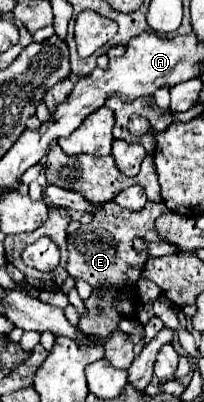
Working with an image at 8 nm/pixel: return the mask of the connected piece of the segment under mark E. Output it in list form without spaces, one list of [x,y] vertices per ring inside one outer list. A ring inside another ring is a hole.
[[[106,202],[104,208],[100,208],[96,212],[96,216],[90,224],[80,226],[74,234],[68,236],[68,248],[70,248],[68,264],[66,264],[68,274],[74,276],[74,278],[84,278],[94,288],[92,296],[84,302],[86,312],[80,318],[80,324],[78,324],[80,330],[84,330],[86,334],[102,336],[102,338],[114,334],[118,330],[120,320],[124,318],[114,308],[114,304],[120,302],[122,296],[128,296],[132,300],[134,316],[136,316],[138,302],[130,292],[126,272],[130,268],[142,270],[146,260],[148,260],[148,254],[146,252],[136,252],[134,246],[132,246],[132,240],[136,236],[144,236],[150,242],[150,248],[174,248],[174,252],[178,252],[178,248],[174,244],[168,244],[168,242],[160,240],[158,232],[154,230],[154,218],[158,218],[160,214],[166,214],[166,212],[170,212],[170,208],[164,202],[158,202],[158,204],[156,202],[146,202],[146,206],[140,212],[130,212],[126,208],[116,206],[114,202]],[[102,286],[106,286],[104,294],[100,294]],[[98,308],[104,308],[104,318],[102,318],[102,314],[98,314]]]

